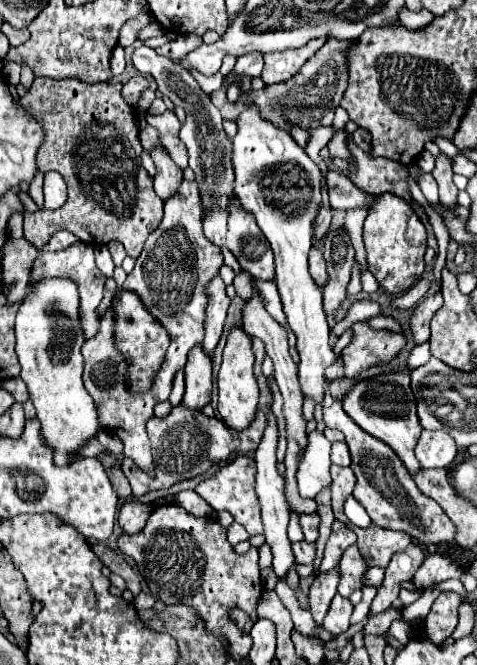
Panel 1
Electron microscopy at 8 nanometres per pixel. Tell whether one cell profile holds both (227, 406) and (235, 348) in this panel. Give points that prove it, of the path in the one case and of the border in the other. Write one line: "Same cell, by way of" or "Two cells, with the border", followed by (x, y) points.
Same cell, by way of (229, 404)

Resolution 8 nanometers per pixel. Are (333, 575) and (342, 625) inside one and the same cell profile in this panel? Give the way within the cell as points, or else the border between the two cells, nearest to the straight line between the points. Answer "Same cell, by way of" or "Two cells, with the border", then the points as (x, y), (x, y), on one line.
Two cells, with the border (321, 626), (322, 622), (324, 621), (324, 618), (326, 617), (326, 614), (328, 613), (330, 604), (334, 599), (334, 596), (338, 592)

